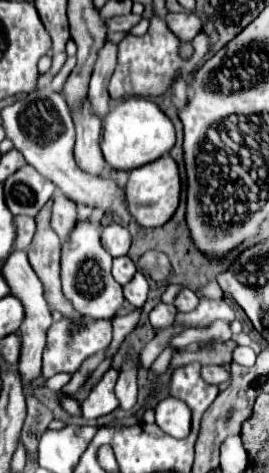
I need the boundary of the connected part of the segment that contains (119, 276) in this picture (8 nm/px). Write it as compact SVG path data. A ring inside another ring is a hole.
M119 256L119 258L113 258L113 278L119 282L119 284L127 284L133 274L137 272L137 266L131 262L129 256Z

